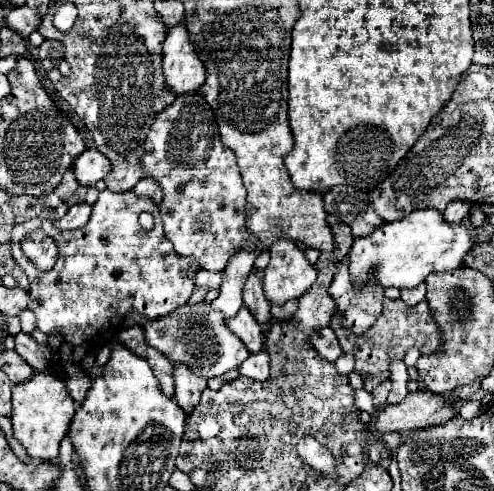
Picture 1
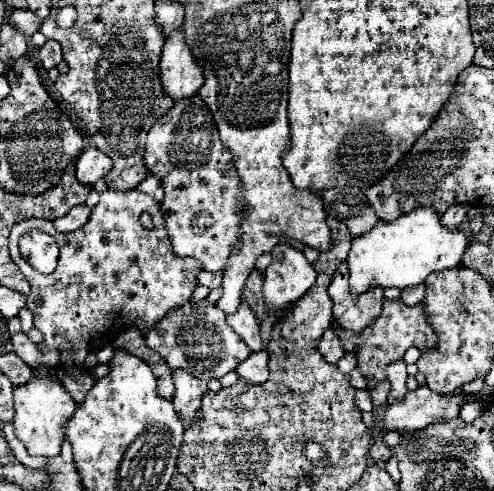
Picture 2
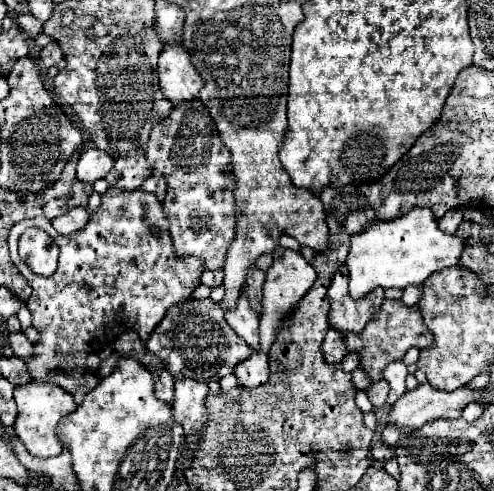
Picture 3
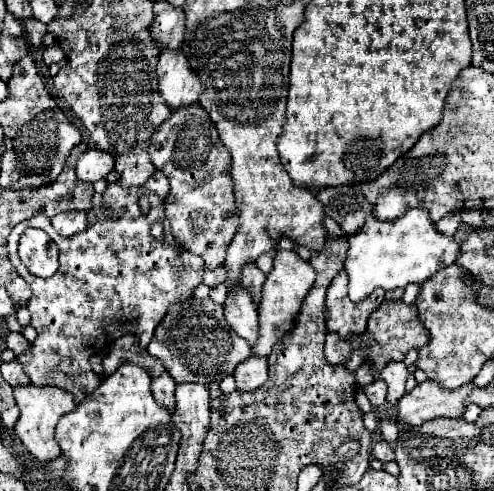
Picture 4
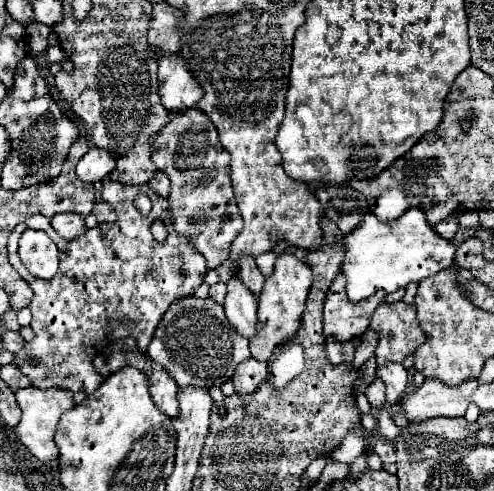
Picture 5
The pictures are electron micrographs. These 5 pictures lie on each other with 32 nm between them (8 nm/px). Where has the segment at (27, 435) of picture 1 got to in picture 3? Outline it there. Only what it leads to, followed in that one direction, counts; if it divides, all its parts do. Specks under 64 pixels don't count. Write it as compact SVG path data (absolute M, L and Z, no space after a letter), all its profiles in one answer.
M24 384L14 388L14 400L18 404L18 418L14 424L16 436L22 440L26 450L38 458L52 458L62 452L60 442L56 440L56 426L62 416L76 410L74 398L56 384Z

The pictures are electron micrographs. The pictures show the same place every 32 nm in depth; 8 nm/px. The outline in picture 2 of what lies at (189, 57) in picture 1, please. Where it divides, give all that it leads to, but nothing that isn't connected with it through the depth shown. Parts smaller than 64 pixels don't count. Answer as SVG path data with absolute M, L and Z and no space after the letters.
M182 30L176 32L172 40L164 42L164 50L160 56L160 80L164 94L170 96L174 102L196 96L204 84L204 76L192 60Z

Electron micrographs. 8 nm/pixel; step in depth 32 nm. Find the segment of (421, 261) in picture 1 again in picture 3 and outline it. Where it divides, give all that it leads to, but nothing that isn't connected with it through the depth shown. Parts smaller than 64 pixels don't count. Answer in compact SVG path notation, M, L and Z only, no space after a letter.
M412 208L408 214L390 222L372 220L364 232L350 238L350 252L346 258L350 296L360 300L378 286L386 290L422 284L430 274L456 266L462 248L464 240L440 232L438 222L432 220L432 212L428 212L428 208Z

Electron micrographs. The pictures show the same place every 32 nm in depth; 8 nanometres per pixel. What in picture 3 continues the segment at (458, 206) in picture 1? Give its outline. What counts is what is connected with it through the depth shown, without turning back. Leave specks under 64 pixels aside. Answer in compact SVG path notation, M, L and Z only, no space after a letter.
M456 208L456 210L452 210L452 212L446 212L446 216L438 220L440 230L442 230L442 232L448 232L448 234L454 234L456 228L460 226L460 222L462 222L462 212L464 212L464 210L460 210L460 208Z

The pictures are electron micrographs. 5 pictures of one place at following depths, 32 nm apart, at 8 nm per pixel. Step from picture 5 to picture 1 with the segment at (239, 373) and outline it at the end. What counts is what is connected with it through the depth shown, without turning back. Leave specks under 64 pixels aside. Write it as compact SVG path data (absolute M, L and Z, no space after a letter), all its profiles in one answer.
M260 350L258 354L250 354L240 366L238 366L240 376L246 376L256 382L268 380L268 352Z

